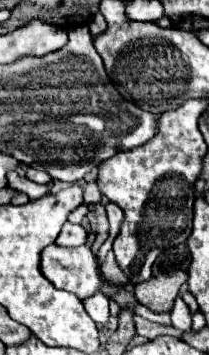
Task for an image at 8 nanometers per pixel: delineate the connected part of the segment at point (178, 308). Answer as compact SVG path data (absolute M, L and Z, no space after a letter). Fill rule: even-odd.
M176 299L174 303L174 309L170 311L172 315L172 327L178 329L178 331L190 331L190 325L192 325L192 317L190 317L190 311L186 307L186 303L182 299Z

